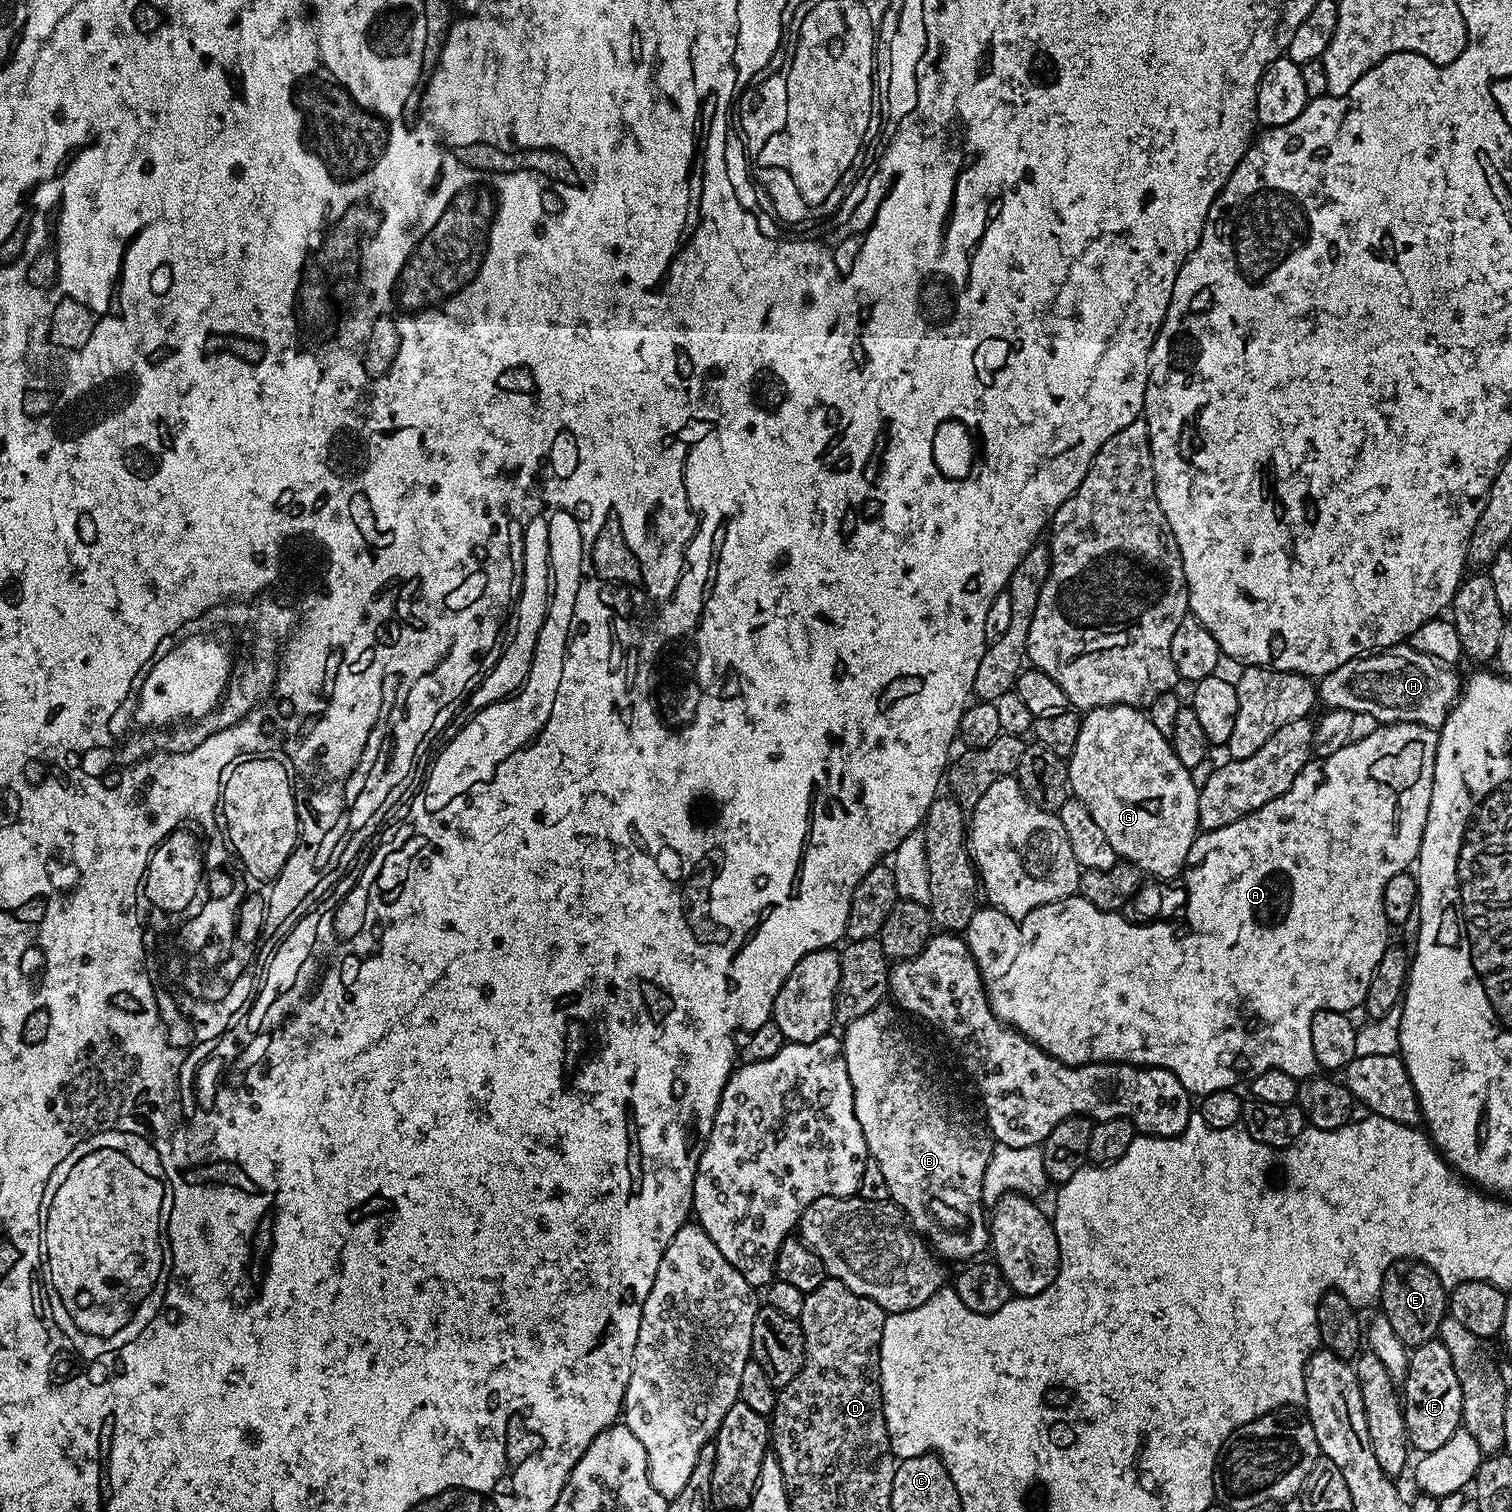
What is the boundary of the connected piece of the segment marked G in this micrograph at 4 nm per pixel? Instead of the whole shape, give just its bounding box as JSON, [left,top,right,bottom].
[1067,704,1200,880]

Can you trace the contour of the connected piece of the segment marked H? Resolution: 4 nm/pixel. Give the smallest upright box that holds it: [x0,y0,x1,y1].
[1318,643,1462,730]

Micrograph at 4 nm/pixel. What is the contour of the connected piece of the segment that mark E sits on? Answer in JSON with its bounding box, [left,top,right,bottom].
[1378,1262,1448,1349]

